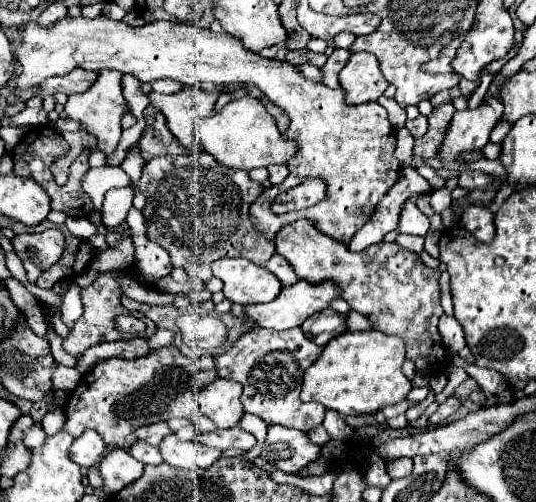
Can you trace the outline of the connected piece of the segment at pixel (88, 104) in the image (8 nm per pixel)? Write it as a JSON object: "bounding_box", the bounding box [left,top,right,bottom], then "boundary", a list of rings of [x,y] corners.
{"bounding_box":[65,70,125,156],"boundary":[[[101,70],[97,72],[97,80],[93,82],[93,86],[89,90],[85,90],[83,94],[73,94],[69,96],[69,100],[65,102],[65,112],[69,118],[79,120],[81,128],[85,128],[87,132],[91,132],[97,140],[99,140],[99,150],[105,156],[115,154],[117,144],[121,140],[121,114],[125,110],[125,98],[123,98],[123,90],[121,90],[121,72],[111,72],[111,70]]]}

